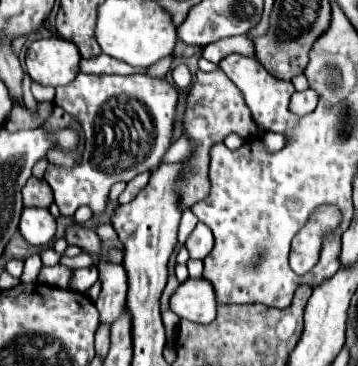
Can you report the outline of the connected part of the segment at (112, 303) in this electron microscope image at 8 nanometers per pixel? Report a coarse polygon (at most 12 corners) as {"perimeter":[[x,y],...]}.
{"perimeter":[[121,264],[99,268],[95,306],[111,326],[125,312],[127,274]]}

